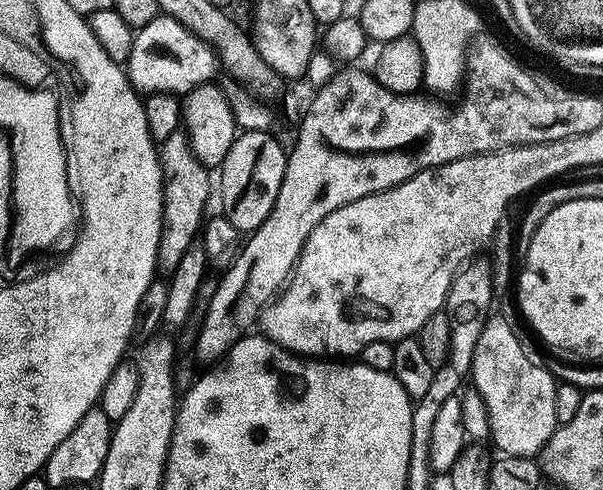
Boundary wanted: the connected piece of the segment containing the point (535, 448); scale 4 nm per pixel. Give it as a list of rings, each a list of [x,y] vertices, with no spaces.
[[[487,319],[480,334],[480,342],[476,342],[473,380],[473,391],[478,392],[480,398],[484,398],[484,406],[488,406],[490,437],[492,444],[499,448],[497,451],[507,456],[537,457],[559,425],[556,418],[556,377],[526,353],[525,346],[518,341],[518,336],[508,321]]]

